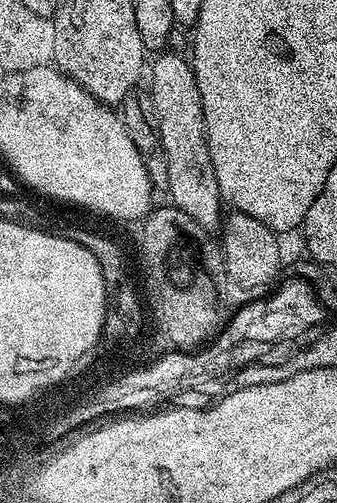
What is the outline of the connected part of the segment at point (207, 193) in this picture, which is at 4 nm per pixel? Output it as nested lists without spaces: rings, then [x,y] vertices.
[[[160,52],[154,58],[156,61],[151,69],[151,93],[149,92],[154,124],[158,128],[158,144],[168,165],[165,193],[171,196],[170,204],[184,218],[188,217],[197,228],[211,233],[215,228],[220,228],[225,217],[225,205],[221,200],[217,175],[213,171],[209,155],[201,91],[195,82],[192,62],[188,58],[186,61],[175,53],[167,52]]]

